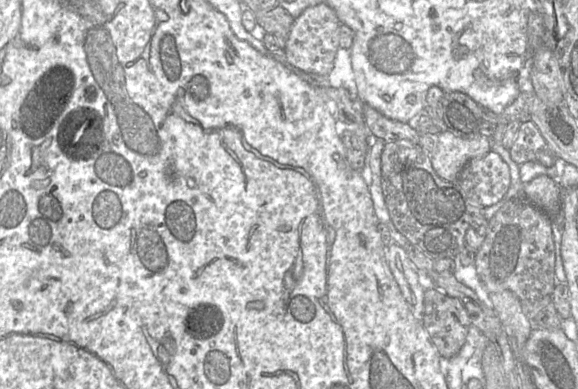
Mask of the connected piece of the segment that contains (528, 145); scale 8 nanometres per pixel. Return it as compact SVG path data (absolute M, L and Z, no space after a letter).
M532 120L521 124L517 137L510 148L510 154L518 165L537 162L546 167L553 167L559 160L550 150Z

